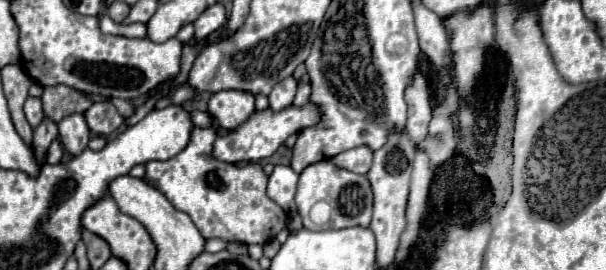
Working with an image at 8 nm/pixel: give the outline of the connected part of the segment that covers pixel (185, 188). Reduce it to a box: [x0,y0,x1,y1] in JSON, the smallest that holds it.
[146,127,288,243]

